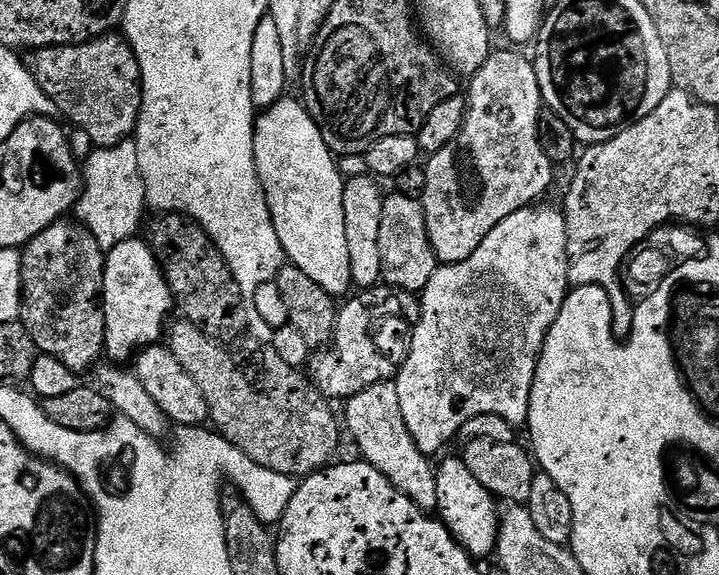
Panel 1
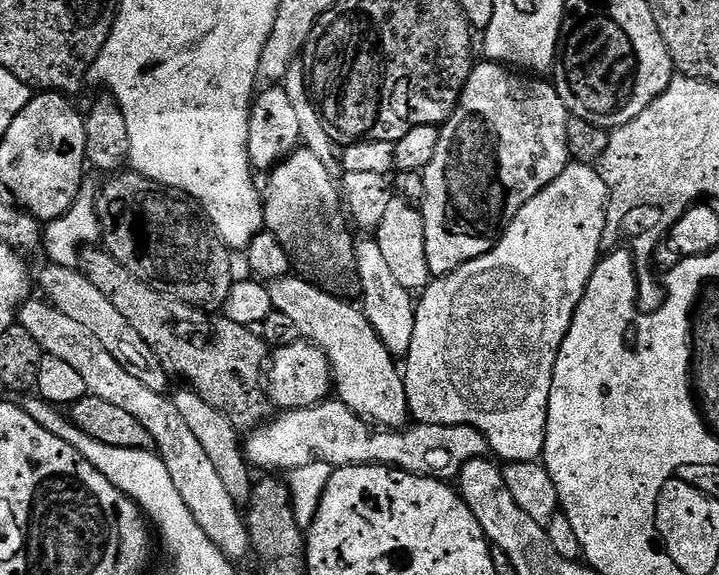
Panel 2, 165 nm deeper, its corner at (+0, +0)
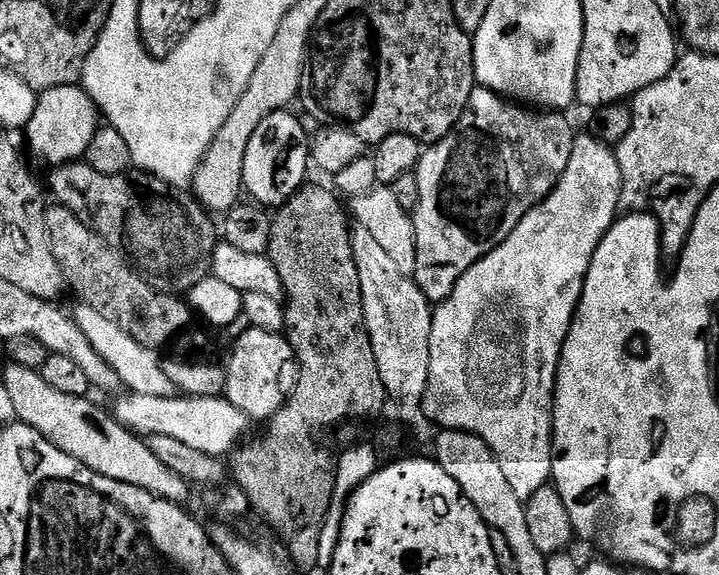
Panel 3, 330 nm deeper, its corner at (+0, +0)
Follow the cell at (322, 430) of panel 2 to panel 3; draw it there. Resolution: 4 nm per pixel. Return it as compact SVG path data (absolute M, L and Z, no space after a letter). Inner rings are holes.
M128 392L123 395L115 397L115 399L117 398L116 408L114 407L116 421L123 428L128 428L131 432L141 434L146 438L154 434L166 434L170 438L178 438L180 441L186 442L192 448L202 450L202 454L224 458L249 435L248 427L250 427L250 421L248 416L242 414L242 410L238 410L238 406L234 406L226 398L218 396L193 396L189 398L184 394L177 394L175 396L147 396L146 394L138 394L137 392Z

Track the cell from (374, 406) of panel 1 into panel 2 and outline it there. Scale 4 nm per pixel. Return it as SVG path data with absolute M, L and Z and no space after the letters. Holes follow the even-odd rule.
M296 275L283 276L267 285L273 309L286 314L298 326L303 339L324 351L329 364L332 366L335 395L350 411L356 413L357 416L367 418L373 425L379 426L381 429L403 429L410 420L409 400L406 398L403 373L398 369L395 357L392 357L386 350L385 344L378 339L372 323L364 317L363 307L356 305L355 308L354 305L339 300L336 297L339 295L325 290L319 283L313 282L303 275L300 275L301 277Z

